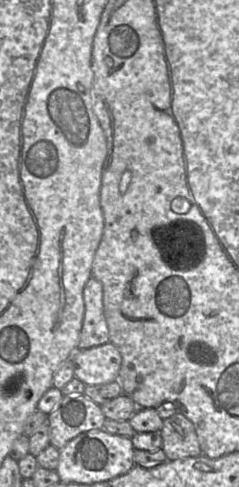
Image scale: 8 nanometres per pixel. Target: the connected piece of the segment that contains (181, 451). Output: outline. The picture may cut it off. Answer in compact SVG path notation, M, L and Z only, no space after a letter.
M181 412L167 418L161 428L162 447L167 461L202 454L193 423Z

